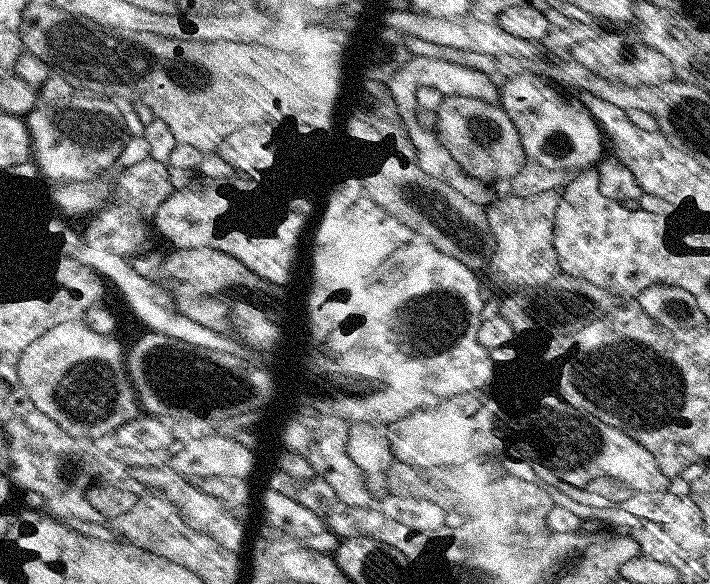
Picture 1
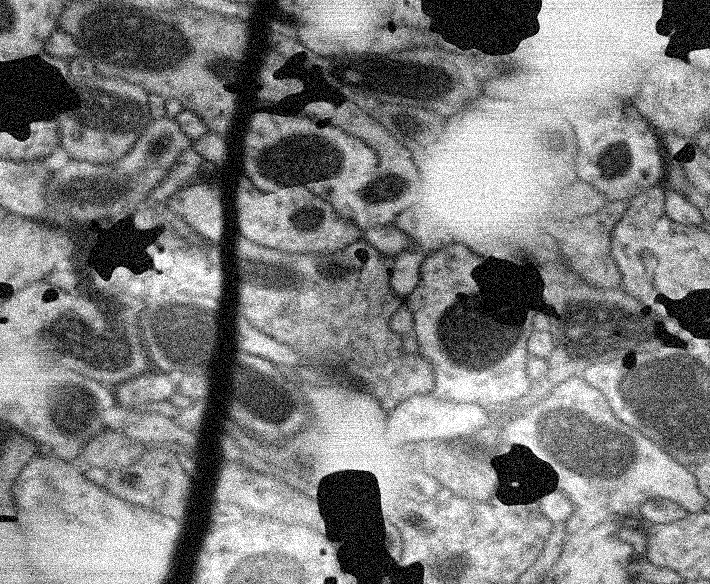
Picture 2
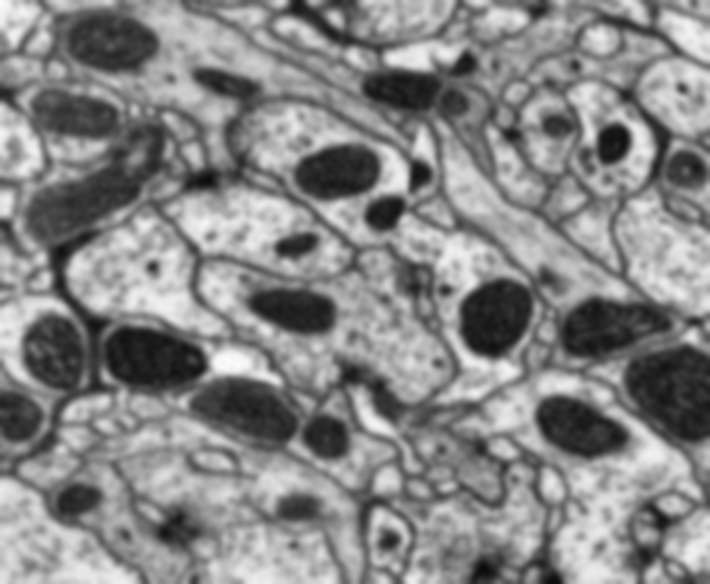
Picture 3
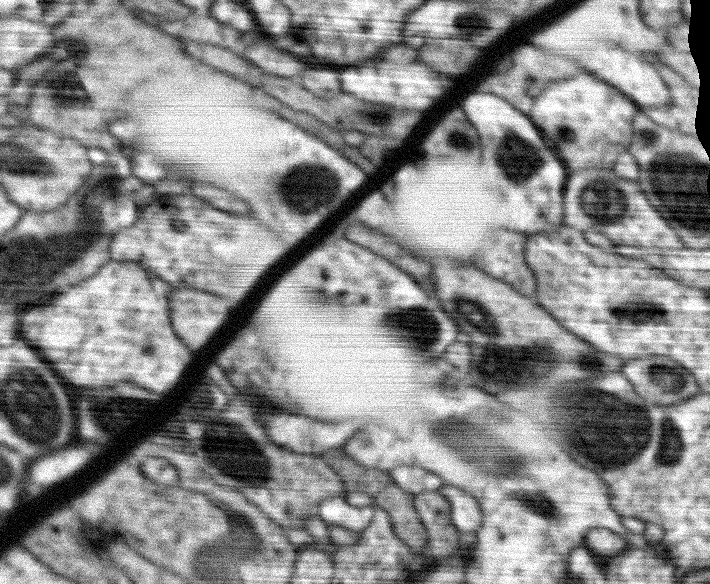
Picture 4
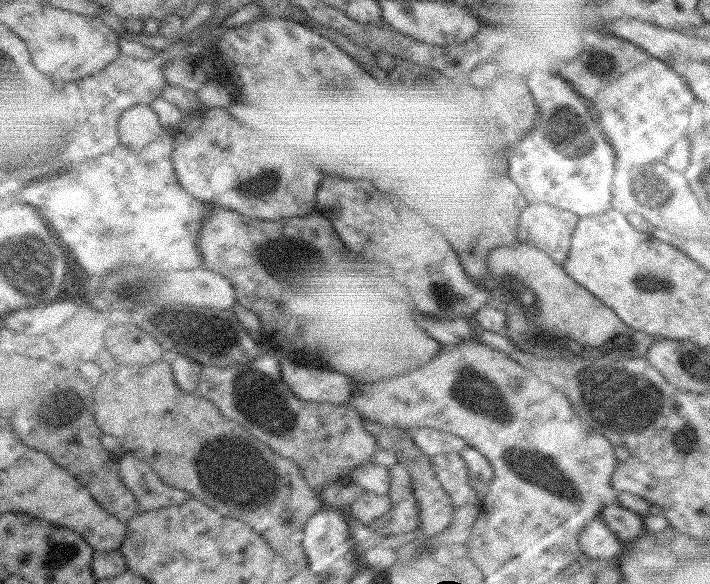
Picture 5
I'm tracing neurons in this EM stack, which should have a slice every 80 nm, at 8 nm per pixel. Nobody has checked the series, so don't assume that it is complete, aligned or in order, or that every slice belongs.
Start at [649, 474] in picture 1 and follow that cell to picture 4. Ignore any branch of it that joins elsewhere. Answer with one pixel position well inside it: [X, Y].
[536, 503]

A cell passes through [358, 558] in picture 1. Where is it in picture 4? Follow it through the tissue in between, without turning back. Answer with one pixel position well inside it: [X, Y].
[313, 570]

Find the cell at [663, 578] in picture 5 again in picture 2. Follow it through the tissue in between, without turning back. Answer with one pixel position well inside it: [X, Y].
[702, 547]

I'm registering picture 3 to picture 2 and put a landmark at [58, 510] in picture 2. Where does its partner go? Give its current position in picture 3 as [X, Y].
[5, 530]

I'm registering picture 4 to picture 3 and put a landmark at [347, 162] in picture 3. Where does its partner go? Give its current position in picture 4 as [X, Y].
[304, 184]

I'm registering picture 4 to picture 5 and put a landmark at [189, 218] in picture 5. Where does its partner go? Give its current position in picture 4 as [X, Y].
[173, 309]

